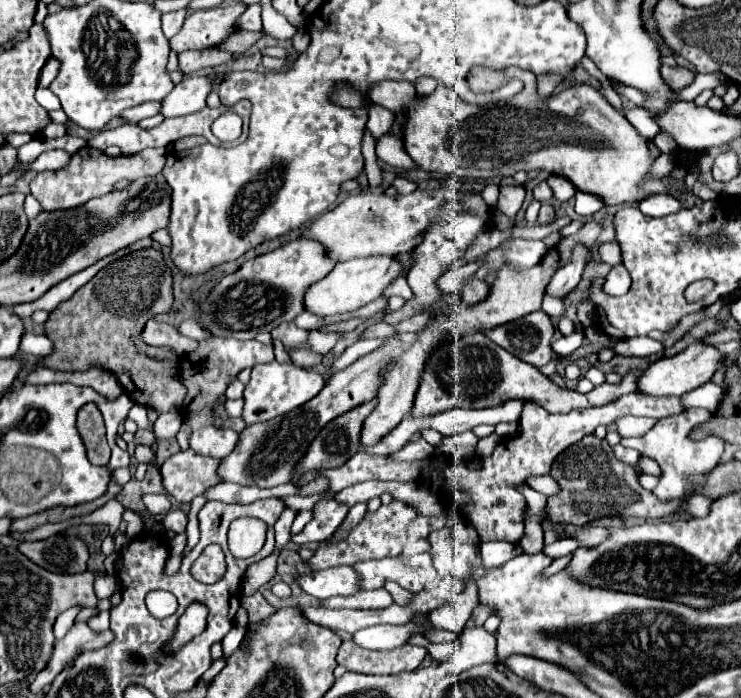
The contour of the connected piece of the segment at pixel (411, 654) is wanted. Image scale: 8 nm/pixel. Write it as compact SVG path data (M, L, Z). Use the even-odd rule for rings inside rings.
M348 640L342 642L336 660L350 672L354 670L360 674L398 674L402 670L416 670L424 656L426 650L412 644L396 650L366 650Z

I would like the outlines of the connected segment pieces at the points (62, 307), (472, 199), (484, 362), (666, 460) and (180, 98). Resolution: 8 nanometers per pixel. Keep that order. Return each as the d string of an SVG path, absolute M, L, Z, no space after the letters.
M144 248L144 250L136 250L130 252L114 262L110 262L108 266L104 266L88 284L84 284L72 298L60 302L48 322L46 322L46 336L54 342L54 352L46 358L46 366L48 368L56 368L56 370L86 370L88 366L100 366L106 368L110 372L116 374L118 382L122 384L124 392L142 406L154 408L158 412L170 412L170 410L182 410L184 404L184 396L186 396L186 386L180 382L180 372L178 372L178 364L180 358L174 360L160 360L160 358L152 358L146 356L142 352L138 352L136 342L144 330L144 324L158 316L164 314L172 308L174 302L174 294L172 294L172 270L164 264L162 252L160 248Z
M464 194L462 196L462 206L468 210L468 212L476 212L476 214L458 214L458 212L448 212L448 214L440 214L436 218L436 222L432 224L432 228L424 234L424 240L422 244L418 244L418 248L414 250L414 264L412 268L408 270L406 274L406 280L414 292L414 300L408 300L404 304L404 308L396 310L396 312L388 312L384 322L388 324L398 324L422 310L426 310L430 304L434 304L436 300L442 298L442 292L436 288L436 280L454 264L454 260L458 260L466 248L470 246L470 242L480 234L480 232L486 232L492 228L492 222L490 222L490 210L488 206L484 204L482 196L480 194Z
M482 332L466 334L458 342L446 342L442 344L432 358L428 360L420 388L416 394L416 404L412 410L412 416L432 416L438 412L444 412L448 408L460 406L460 408L494 408L504 404L506 400L534 400L536 404L542 404L548 412L570 412L574 408L590 408L590 406L602 406L610 400L616 400L622 394L636 392L638 390L638 378L642 376L642 370L632 370L622 376L622 384L608 384L596 386L588 394L580 394L570 388L556 386L550 378L540 374L538 368L518 360L510 352L496 346L490 338L486 338Z
M690 408L678 416L662 418L658 420L644 436L638 438L622 438L622 444L628 448L636 448L642 456L654 458L660 468L660 484L652 490L652 494L660 500L680 500L688 494L694 494L698 488L706 484L706 476L712 472L712 468L720 462L720 456L724 452L724 440L718 436L706 436L702 440L692 440L690 432L706 422L710 422L712 414L704 408Z
M188 76L162 100L160 114L164 114L164 118L194 114L206 106L206 96L212 88L214 82L206 76Z

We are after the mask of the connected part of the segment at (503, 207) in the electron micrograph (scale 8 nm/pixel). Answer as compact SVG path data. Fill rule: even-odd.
M510 184L510 186L499 187L499 199L498 210L504 212L510 220L514 220L516 212L520 210L522 202L524 202L524 196L526 196L526 190L524 186L518 186L518 184Z

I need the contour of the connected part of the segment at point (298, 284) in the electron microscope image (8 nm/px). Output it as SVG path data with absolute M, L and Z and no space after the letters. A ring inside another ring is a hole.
M298 238L278 250L266 252L242 264L234 274L222 278L204 304L200 304L198 320L212 336L226 336L238 340L256 338L260 332L272 332L284 322L292 322L304 312L306 290L322 280L336 260L326 254L326 248L310 238Z

